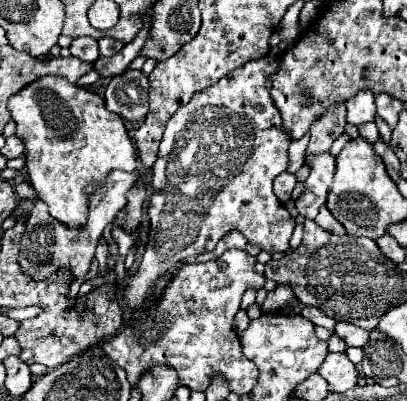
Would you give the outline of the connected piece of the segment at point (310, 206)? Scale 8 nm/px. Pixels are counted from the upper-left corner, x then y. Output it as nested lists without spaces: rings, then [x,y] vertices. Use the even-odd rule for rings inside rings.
[[[327,152],[313,156],[305,154],[305,160],[307,164],[311,164],[311,174],[305,180],[303,194],[295,200],[295,208],[303,218],[315,220],[319,208],[327,202],[329,186],[333,182],[333,172],[335,172],[335,158]]]

